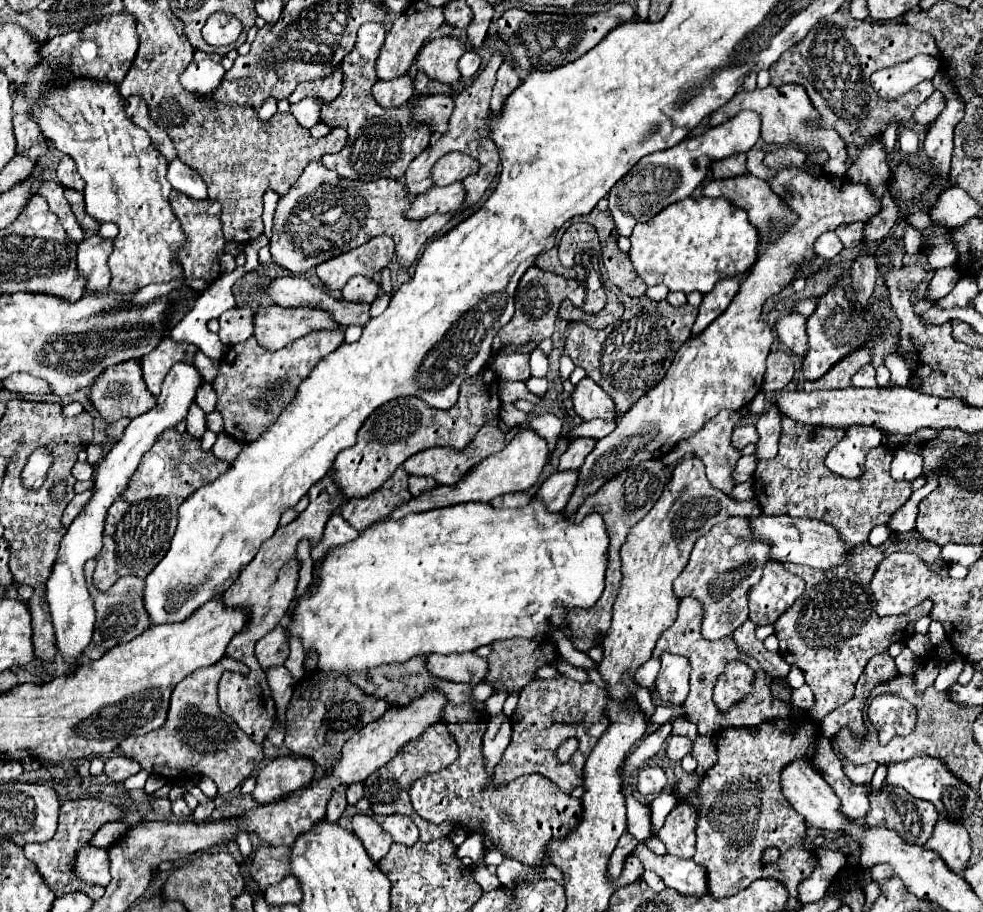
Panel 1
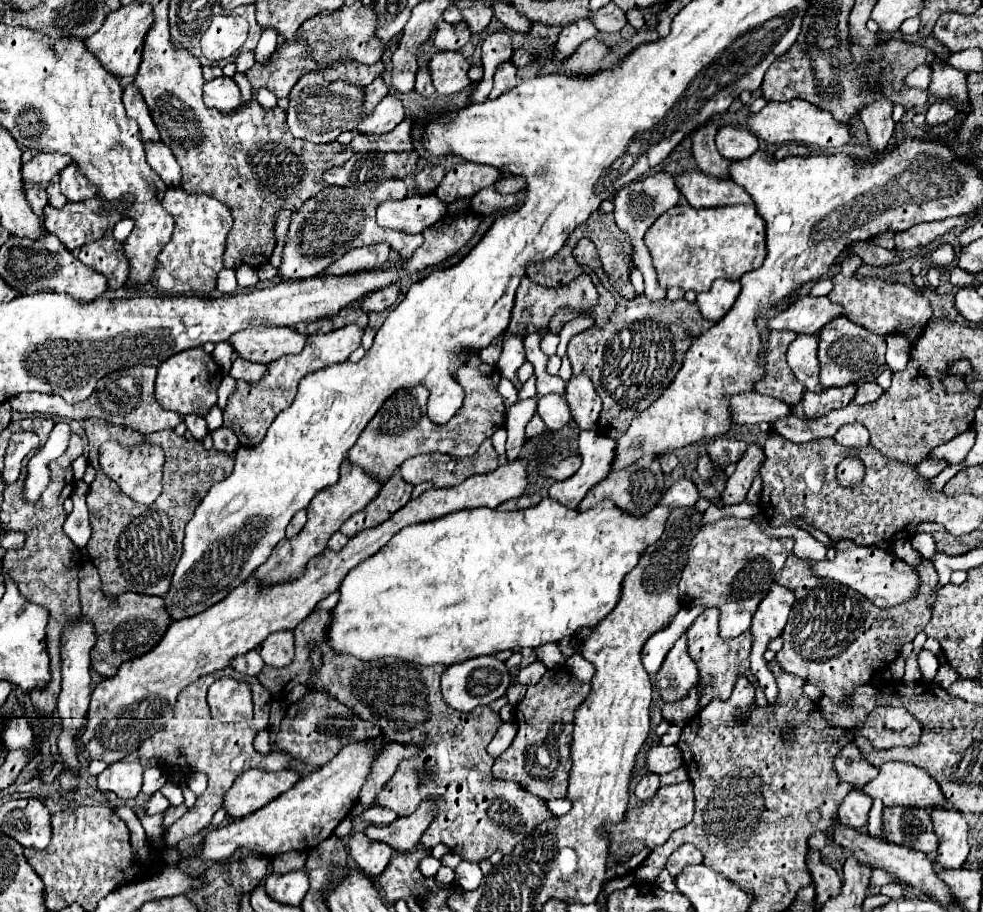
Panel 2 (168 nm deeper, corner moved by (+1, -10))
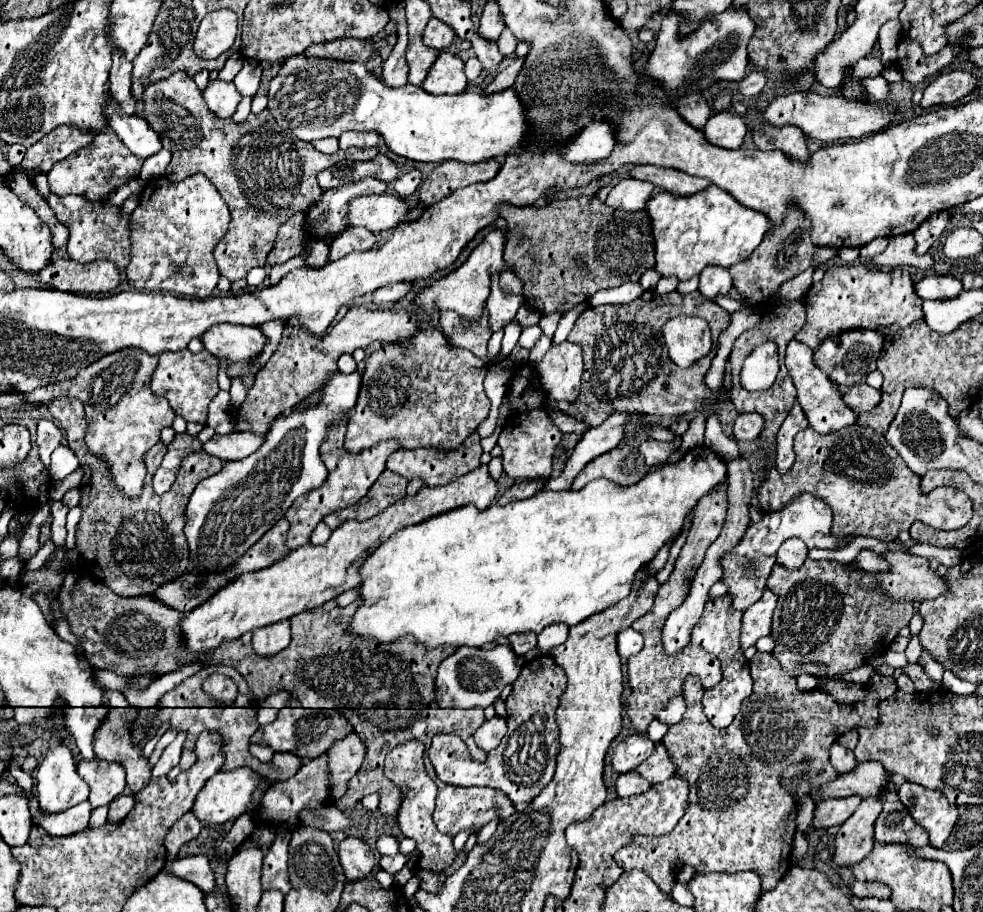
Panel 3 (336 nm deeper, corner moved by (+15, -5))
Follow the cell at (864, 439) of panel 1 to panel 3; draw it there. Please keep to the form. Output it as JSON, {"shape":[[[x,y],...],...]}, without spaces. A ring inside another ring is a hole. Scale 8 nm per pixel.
{"shape":[[[792,340],[786,350],[786,368],[794,380],[794,386],[798,390],[798,402],[808,418],[810,428],[814,428],[818,434],[828,434],[828,432],[836,432],[848,424],[854,424],[856,414],[852,412],[852,408],[848,408],[844,404],[838,386],[820,368],[816,368],[812,354],[814,354],[812,348],[800,344],[798,340]]]}

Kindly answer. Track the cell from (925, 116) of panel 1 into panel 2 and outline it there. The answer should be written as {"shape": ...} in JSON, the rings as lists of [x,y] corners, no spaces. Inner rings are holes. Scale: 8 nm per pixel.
{"shape":[[[936,101],[926,111],[926,123],[928,125],[940,125],[950,121],[956,115],[956,107],[950,101]]]}

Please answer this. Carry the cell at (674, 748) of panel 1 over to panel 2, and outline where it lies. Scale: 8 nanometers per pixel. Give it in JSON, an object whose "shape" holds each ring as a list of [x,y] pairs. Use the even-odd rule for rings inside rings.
{"shape":[[[658,745],[648,751],[648,769],[652,773],[664,775],[682,765],[684,765],[684,759],[682,759],[682,751],[678,749],[678,745],[670,745],[670,747]]]}

